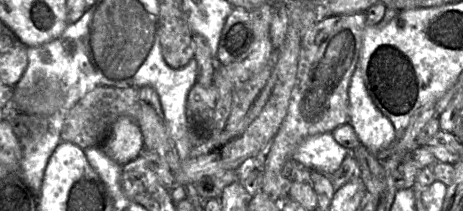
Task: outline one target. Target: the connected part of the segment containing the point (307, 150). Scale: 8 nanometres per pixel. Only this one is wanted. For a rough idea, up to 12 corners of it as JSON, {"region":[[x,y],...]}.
{"region":[[332,132],[309,137],[293,161],[331,177],[350,151]]}

